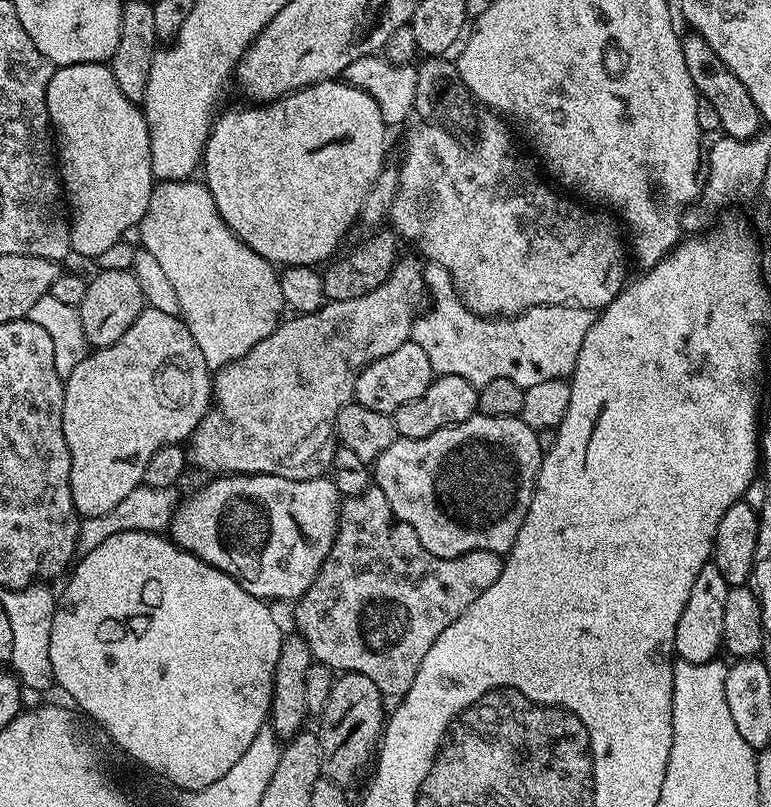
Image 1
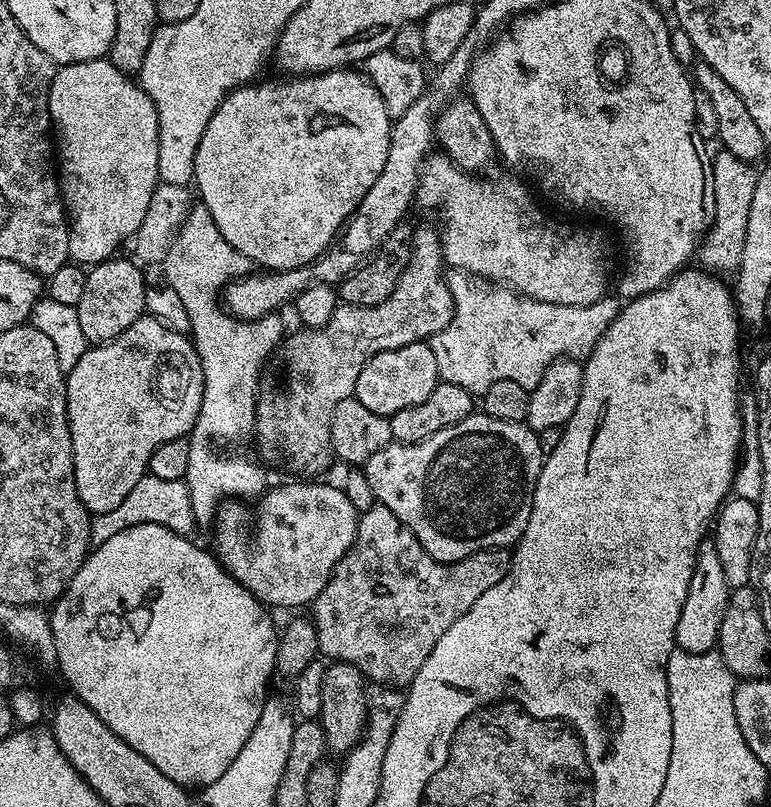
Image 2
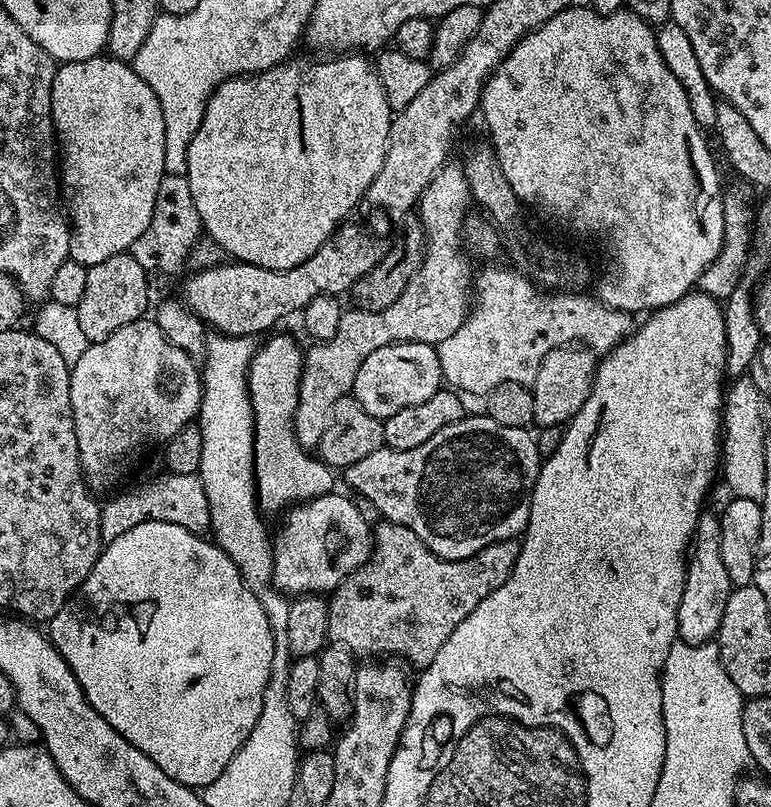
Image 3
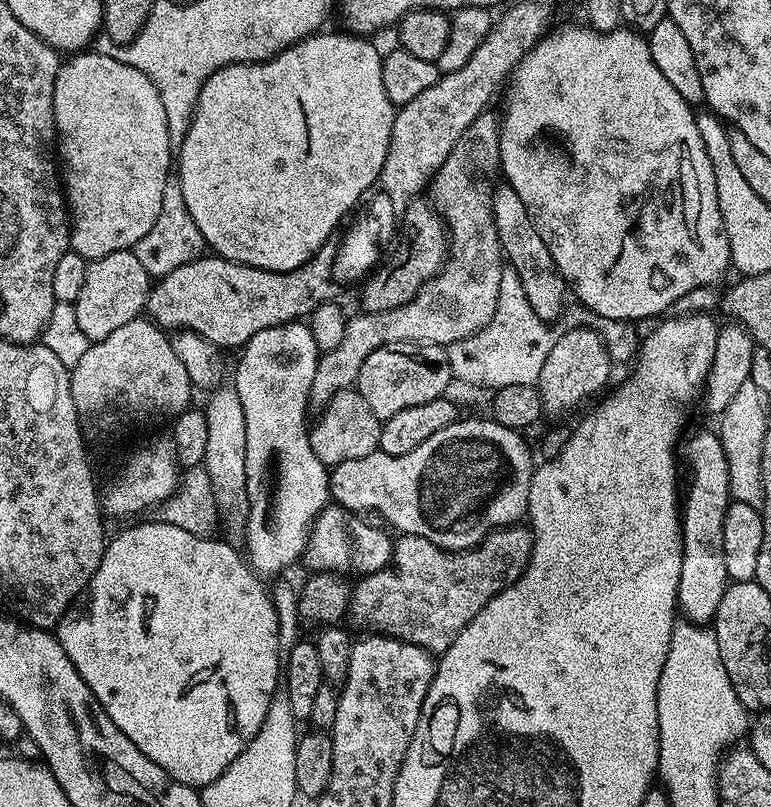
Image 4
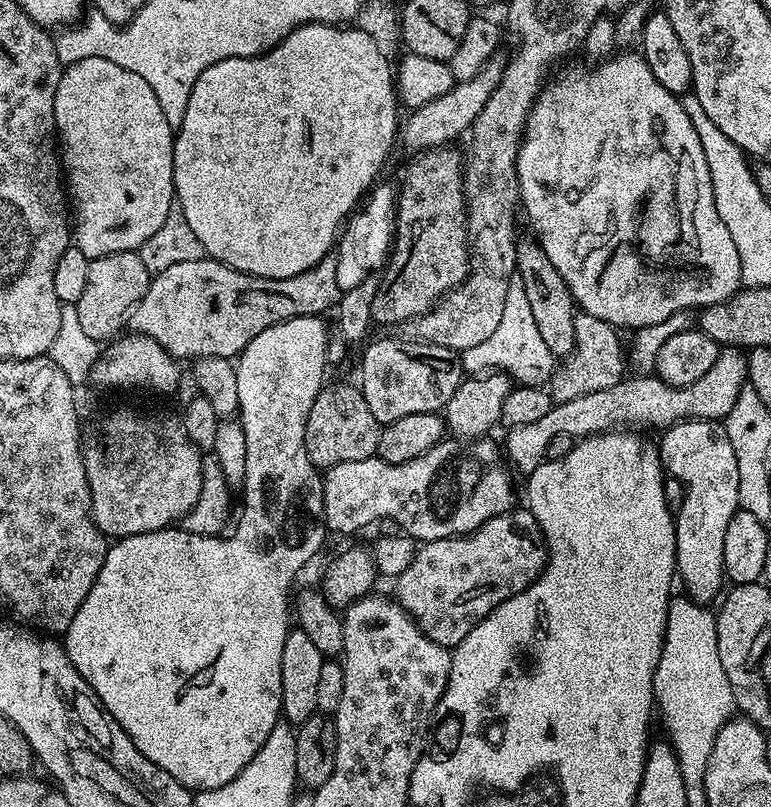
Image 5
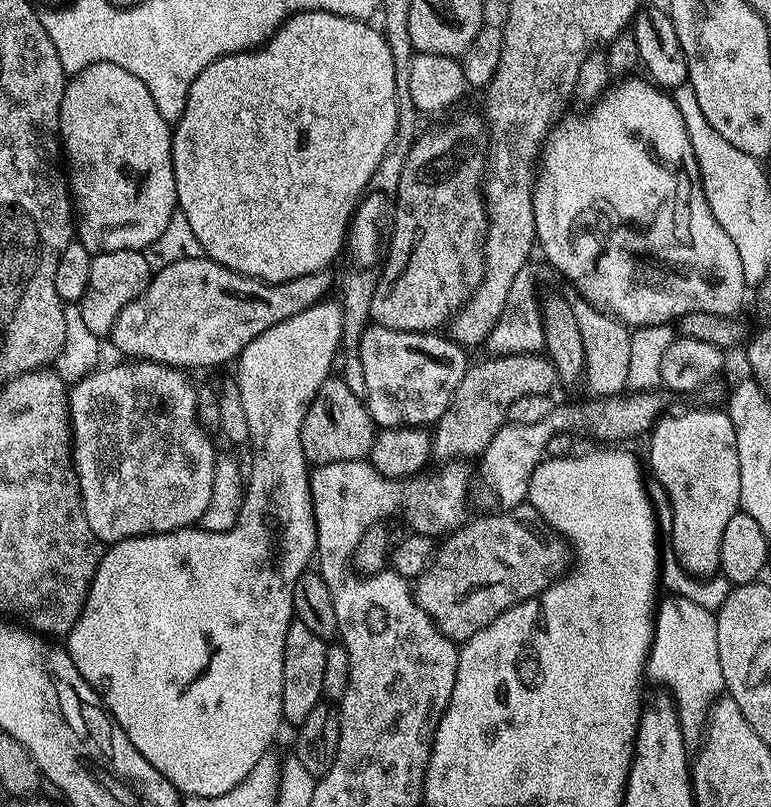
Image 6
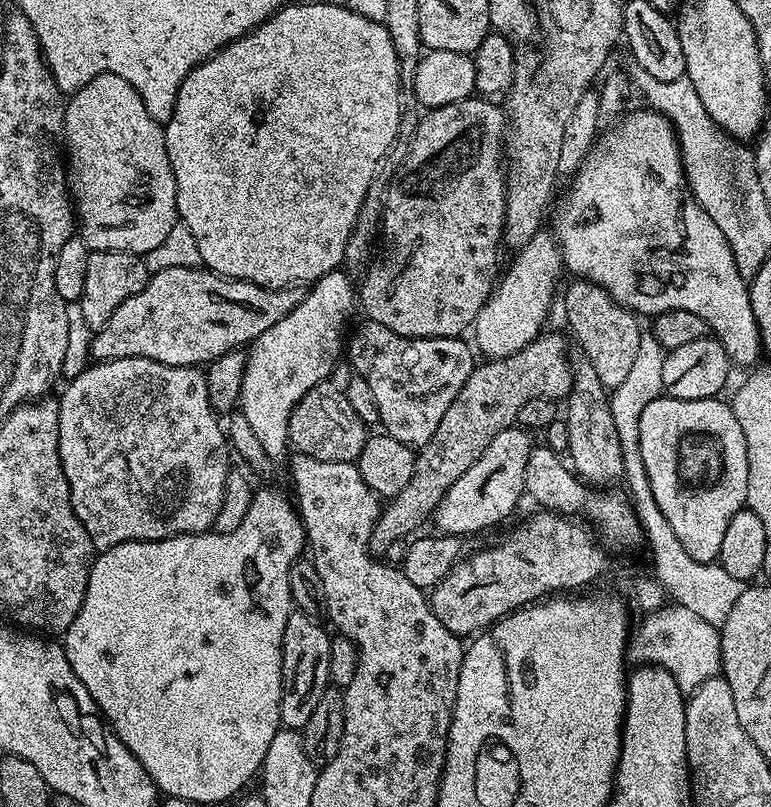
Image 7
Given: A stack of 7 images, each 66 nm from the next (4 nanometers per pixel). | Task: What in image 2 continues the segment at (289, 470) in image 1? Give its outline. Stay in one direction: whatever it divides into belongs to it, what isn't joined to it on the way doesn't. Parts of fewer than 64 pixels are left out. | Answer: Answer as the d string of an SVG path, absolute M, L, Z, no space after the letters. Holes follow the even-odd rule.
M413 227L412 257L406 270L402 270L402 278L398 278L398 287L390 294L390 298L369 308L341 303L321 328L301 327L300 332L293 336L291 333L283 341L284 364L288 367L288 393L285 396L276 396L273 400L261 399L257 403L254 432L257 437L260 435L260 440L266 447L277 448L288 459L288 464L294 471L324 472L328 463L333 463L330 422L334 418L334 406L355 393L358 374L362 374L362 366L366 366L370 357L386 350L398 350L407 344L427 341L448 325L454 314L454 302L445 273L440 273L440 268L444 267L439 231L435 227Z

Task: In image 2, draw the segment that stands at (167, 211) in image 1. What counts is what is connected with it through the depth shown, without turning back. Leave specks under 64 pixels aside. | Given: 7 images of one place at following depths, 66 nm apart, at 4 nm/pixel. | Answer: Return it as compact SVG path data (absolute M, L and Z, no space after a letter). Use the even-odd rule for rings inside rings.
M202 206L193 207L189 216L186 218L184 224L176 232L176 236L172 240L172 244L169 247L167 254L165 254L162 261L162 268L164 268L164 276L166 279L167 287L172 288L175 294L178 294L182 298L182 303L186 308L186 313L189 315L190 326L189 333L192 345L196 347L196 353L200 359L200 365L204 371L204 389L202 390L202 406L198 410L198 418L196 419L195 426L192 427L190 433L190 439L188 440L188 445L190 446L190 462L186 465L186 474L184 475L183 481L187 484L190 490L190 502L194 506L194 514L197 518L208 518L215 517L216 509L224 503L225 500L229 498L245 498L251 492L256 492L255 494L260 494L265 491L266 483L264 484L264 472L251 460L248 456L228 456L228 452L224 448L219 448L212 440L221 440L224 444L240 444L249 435L253 435L254 429L256 427L256 405L258 403L258 395L256 396L256 391L260 388L260 367L264 364L264 359L271 354L272 351L279 349L281 347L282 341L285 339L286 331L284 332L284 320L280 317L281 313L279 311L268 312L262 318L257 320L240 320L236 316L233 316L231 312L225 310L222 307L221 296L225 288L228 287L229 283L233 280L239 280L241 276L249 275L253 271L254 265L251 260L246 258L246 254L242 254L238 250L234 250L234 246L230 246L230 242L226 242L226 238L222 238L222 230L218 230L218 226L214 226L214 218L210 218L210 210L206 210Z

